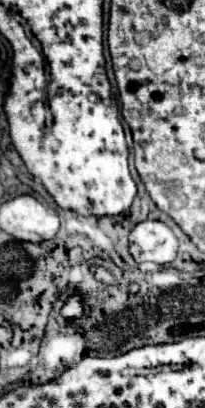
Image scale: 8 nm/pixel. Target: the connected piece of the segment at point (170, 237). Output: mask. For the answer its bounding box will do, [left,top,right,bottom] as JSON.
[130,220,178,264]

